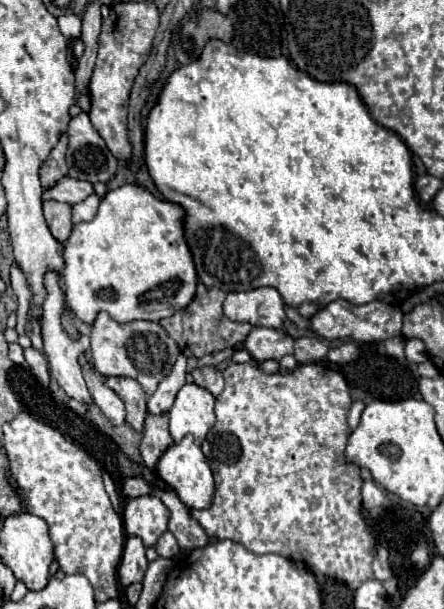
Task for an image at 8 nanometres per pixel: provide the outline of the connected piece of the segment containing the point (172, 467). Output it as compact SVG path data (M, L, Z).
M184 436L180 444L172 444L164 456L158 460L158 466L156 466L156 472L158 476L178 494L178 498L182 500L182 504L186 508L192 508L192 510L206 510L210 508L210 502L214 498L214 490L216 490L216 484L214 484L214 476L212 476L212 470L200 450L200 446L196 444L194 436Z

